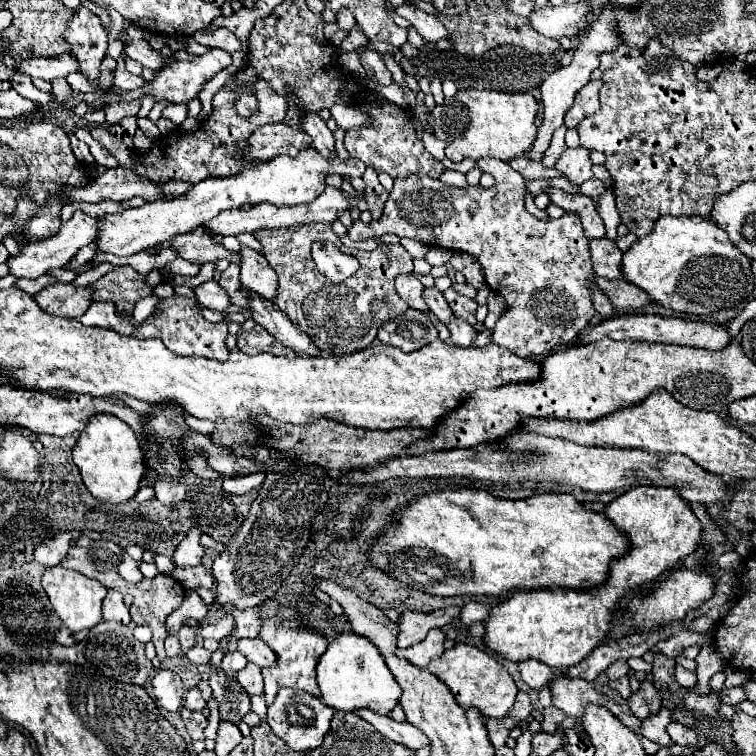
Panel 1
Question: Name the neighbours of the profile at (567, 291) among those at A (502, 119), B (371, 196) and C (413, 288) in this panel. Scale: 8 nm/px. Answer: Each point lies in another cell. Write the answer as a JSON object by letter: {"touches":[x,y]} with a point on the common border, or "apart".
{"A":{"touches":[492,158]},"B":{"touches":[383,208]},"C":"apart"}

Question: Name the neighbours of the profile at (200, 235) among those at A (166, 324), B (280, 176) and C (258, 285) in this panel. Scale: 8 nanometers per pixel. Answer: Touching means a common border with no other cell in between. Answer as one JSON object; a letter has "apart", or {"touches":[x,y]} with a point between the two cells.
{"A":"apart","B":{"touches":[187,232]},"C":{"touches":[240,257]}}

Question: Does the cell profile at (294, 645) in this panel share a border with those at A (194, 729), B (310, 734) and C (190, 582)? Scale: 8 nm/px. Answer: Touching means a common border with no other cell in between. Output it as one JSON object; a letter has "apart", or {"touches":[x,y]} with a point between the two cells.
{"A":"apart","B":{"touches":[296,690]},"C":"apart"}

